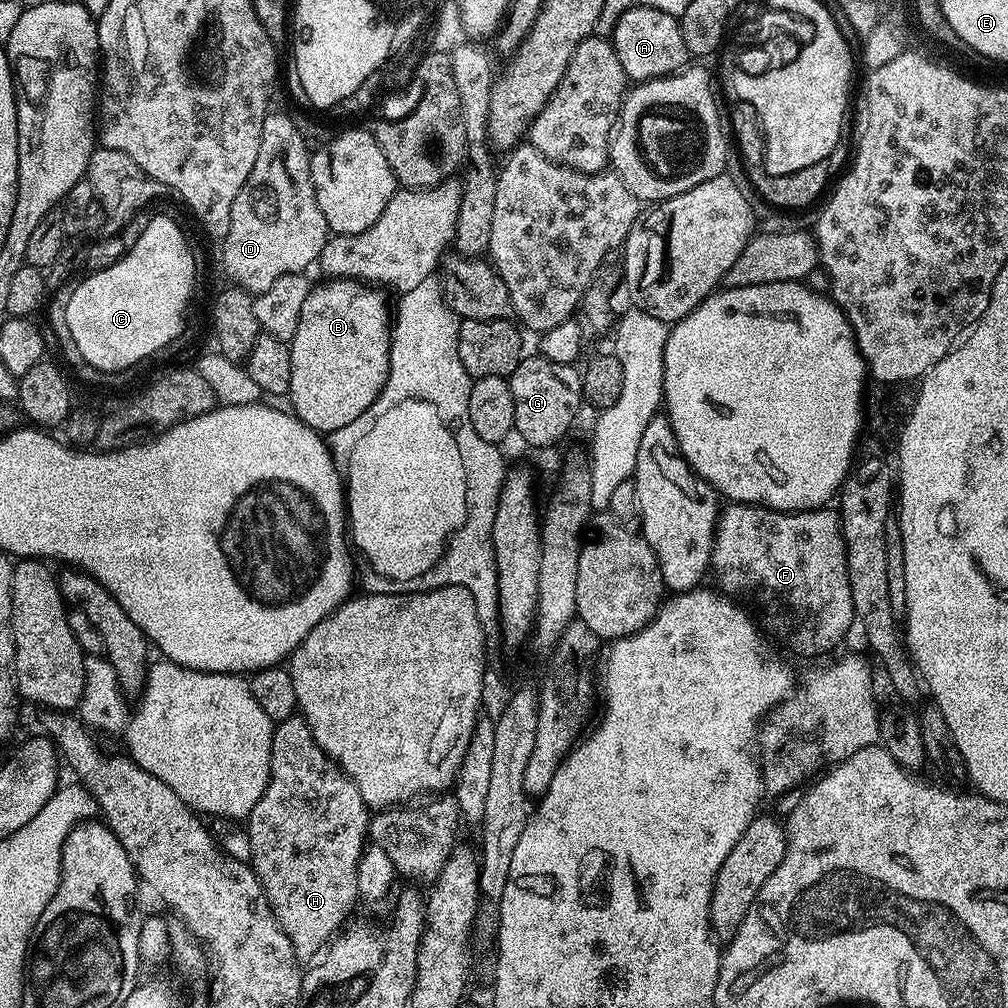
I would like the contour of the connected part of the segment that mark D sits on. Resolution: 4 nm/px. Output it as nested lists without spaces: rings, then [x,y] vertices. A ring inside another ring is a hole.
[[[269,111],[262,122],[262,142],[258,146],[258,162],[246,178],[234,206],[230,210],[230,234],[222,237],[224,244],[224,272],[233,285],[245,288],[247,292],[259,294],[270,290],[278,278],[291,272],[303,273],[317,263],[330,238],[326,218],[318,206],[312,181],[312,157],[302,142],[291,115],[284,112]]]

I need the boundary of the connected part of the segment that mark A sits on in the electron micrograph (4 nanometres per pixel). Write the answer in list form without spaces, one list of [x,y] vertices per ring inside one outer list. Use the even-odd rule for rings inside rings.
[[[639,6],[626,10],[612,28],[610,39],[618,54],[618,62],[622,62],[622,70],[632,82],[670,76],[681,71],[690,60],[686,42],[682,42],[679,19],[662,10]]]

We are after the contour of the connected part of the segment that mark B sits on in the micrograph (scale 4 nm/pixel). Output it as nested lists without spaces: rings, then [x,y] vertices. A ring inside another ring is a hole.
[[[332,280],[309,291],[302,306],[302,318],[298,318],[298,330],[290,341],[290,390],[287,399],[292,400],[291,411],[306,426],[321,434],[331,434],[350,426],[373,404],[386,386],[390,366],[392,326],[390,304],[384,301],[379,287],[367,286],[359,281]]]

